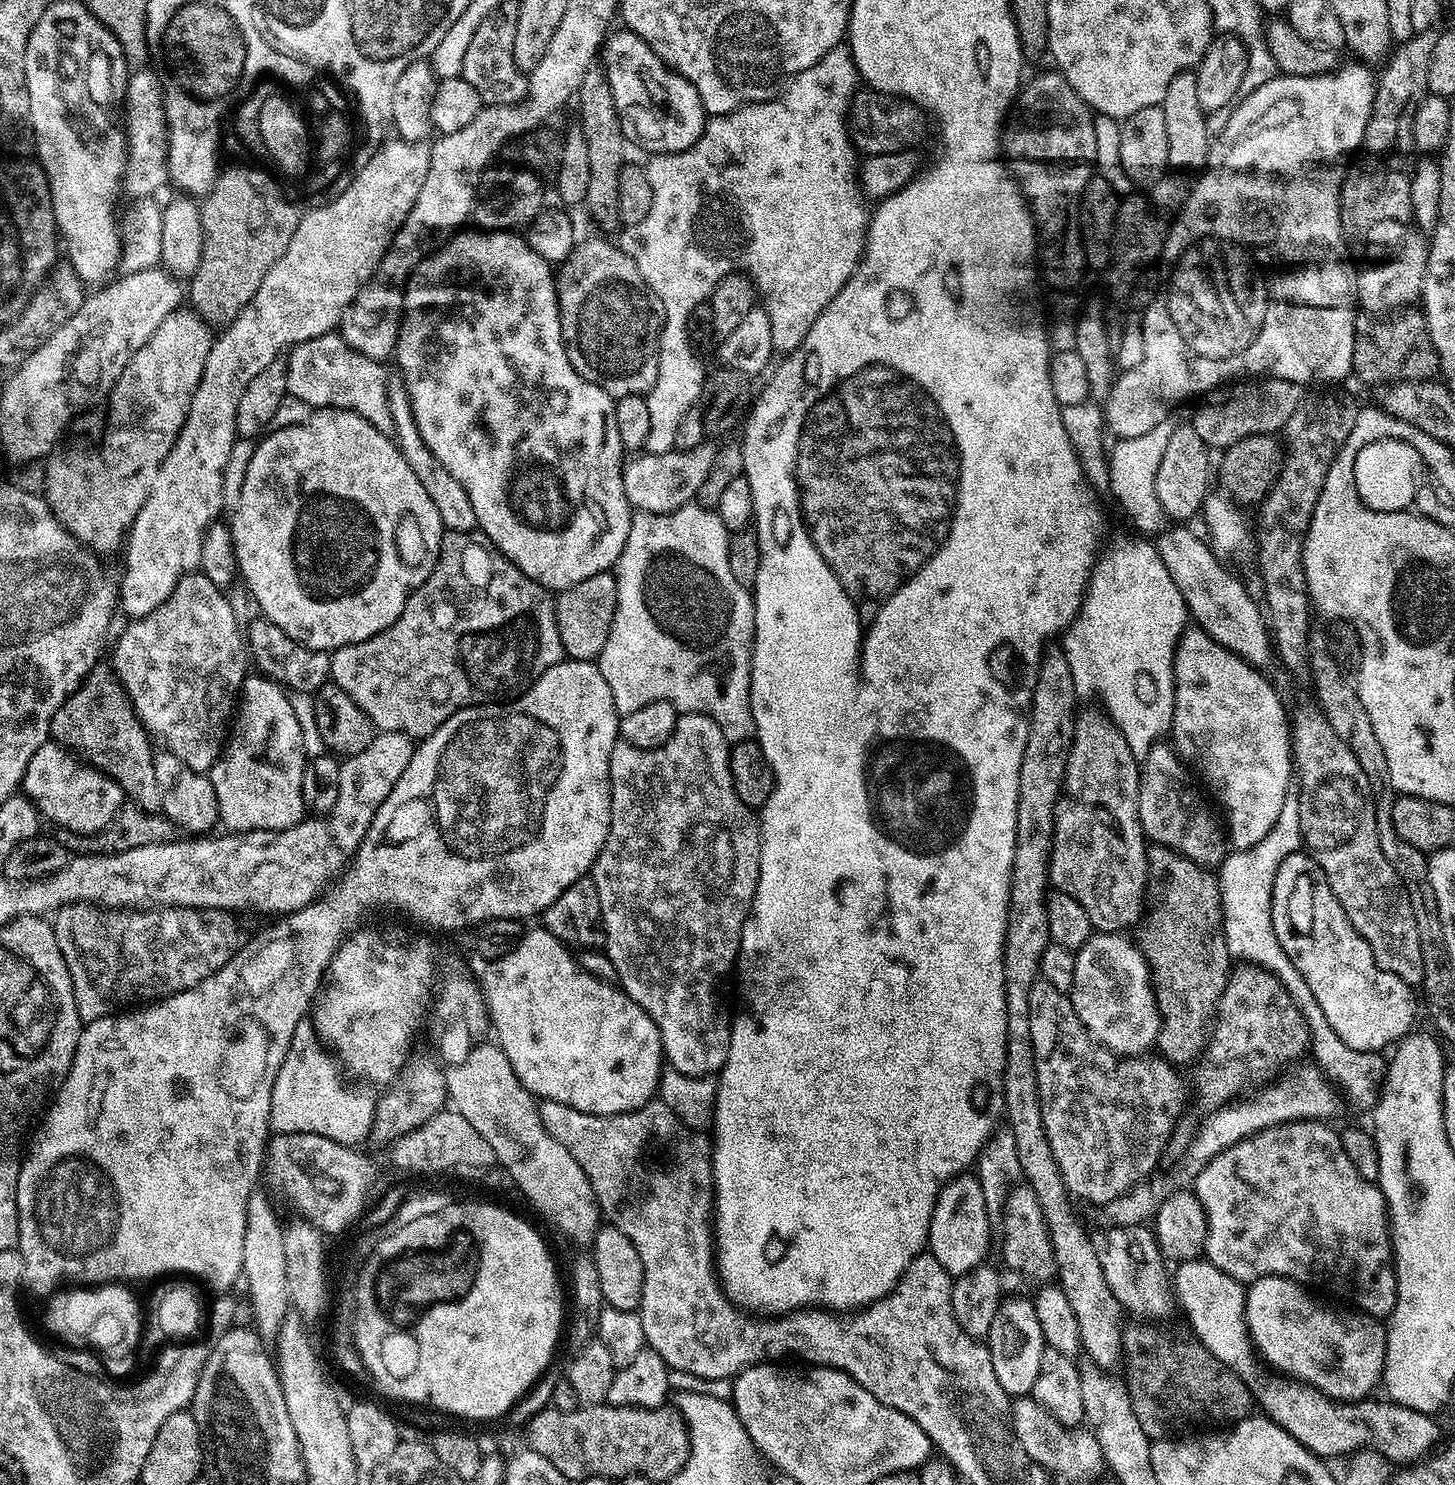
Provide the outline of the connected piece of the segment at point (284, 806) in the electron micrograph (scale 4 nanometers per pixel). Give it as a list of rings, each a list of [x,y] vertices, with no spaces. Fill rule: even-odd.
[[[245,675],[226,747],[210,773],[225,829],[277,832],[299,824],[306,816],[302,790],[305,763],[302,730],[298,730],[289,693],[267,676]]]

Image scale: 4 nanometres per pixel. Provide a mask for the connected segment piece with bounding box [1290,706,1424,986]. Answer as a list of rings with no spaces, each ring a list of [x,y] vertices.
[[[1311,707],[1300,708],[1290,716],[1294,776],[1298,781],[1298,788],[1300,784],[1298,803],[1303,847],[1326,874],[1330,890],[1334,890],[1342,910],[1346,910],[1350,922],[1370,946],[1378,966],[1402,978],[1402,982],[1410,986],[1423,985],[1422,942],[1418,942],[1414,910],[1410,910],[1408,896],[1400,885],[1398,874],[1394,874],[1394,866],[1390,866],[1390,862],[1386,862],[1386,854],[1382,854],[1376,829],[1376,802],[1372,795],[1372,787],[1368,785],[1366,774],[1362,774],[1362,766],[1358,766],[1358,758],[1354,758],[1350,746],[1346,746],[1346,742],[1342,742],[1342,738],[1334,734],[1330,722],[1326,722],[1319,707]]]

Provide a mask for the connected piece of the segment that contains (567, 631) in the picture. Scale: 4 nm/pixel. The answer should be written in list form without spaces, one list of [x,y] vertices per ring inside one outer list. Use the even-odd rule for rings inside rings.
[[[611,571],[594,574],[594,578],[563,589],[555,597],[558,636],[562,638],[567,659],[595,661],[602,654],[602,646],[606,646],[606,638],[610,638],[617,598],[616,577]]]

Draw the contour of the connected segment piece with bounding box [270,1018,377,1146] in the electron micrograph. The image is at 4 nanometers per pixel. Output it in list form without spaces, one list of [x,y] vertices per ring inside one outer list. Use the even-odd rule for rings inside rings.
[[[311,1019],[298,1022],[294,1030],[294,1038],[290,1038],[290,1050],[286,1050],[286,1058],[282,1058],[282,1066],[278,1070],[278,1078],[274,1078],[274,1090],[270,1094],[270,1122],[271,1131],[279,1134],[318,1134],[322,1138],[330,1138],[339,1144],[360,1146],[363,1140],[367,1141],[372,1135],[372,1123],[376,1117],[377,1097],[367,1092],[364,1086],[351,1088],[344,1081],[345,1073],[341,1065],[334,1059],[331,1051],[324,1047],[319,1036],[316,1035],[316,1027]]]

